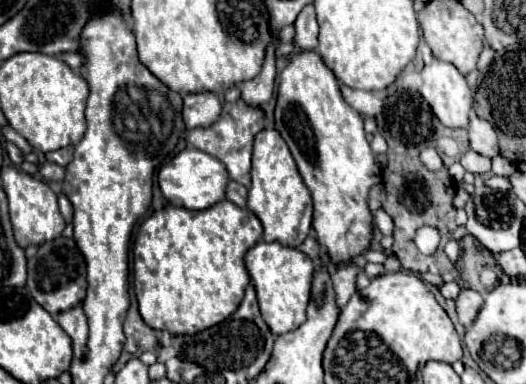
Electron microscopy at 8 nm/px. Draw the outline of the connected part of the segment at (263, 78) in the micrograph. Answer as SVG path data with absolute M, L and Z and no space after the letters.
M273 42L265 50L265 60L261 72L239 84L241 98L251 102L251 106L263 106L273 96L273 82L275 82L275 46Z

